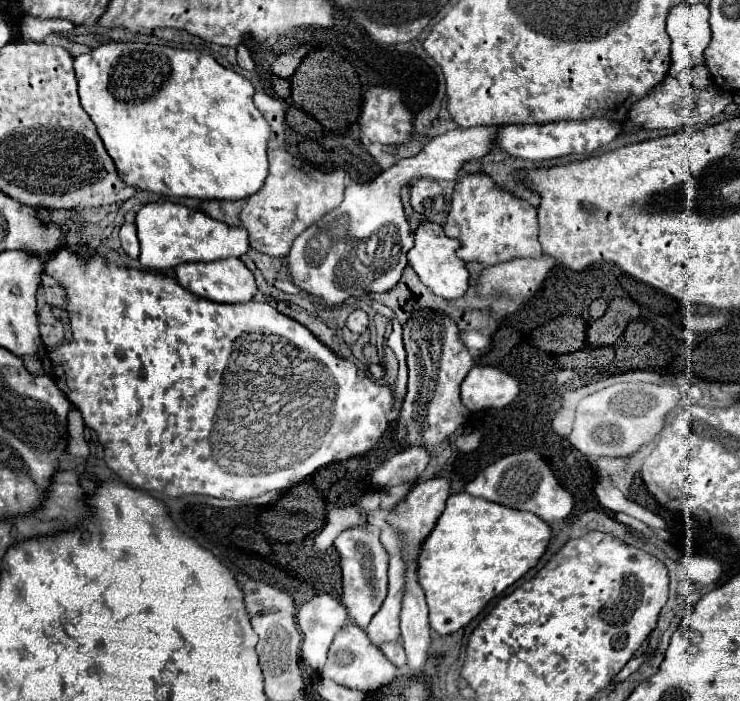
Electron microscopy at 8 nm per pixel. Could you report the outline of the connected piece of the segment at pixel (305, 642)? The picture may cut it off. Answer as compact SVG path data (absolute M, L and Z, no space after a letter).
M316 595L304 603L296 615L298 627L302 631L302 661L320 671L326 663L328 647L336 631L346 623L346 617L346 607L330 595Z

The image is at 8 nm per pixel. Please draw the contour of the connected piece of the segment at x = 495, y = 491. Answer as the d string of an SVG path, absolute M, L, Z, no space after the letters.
M530 449L506 455L494 463L490 463L486 469L482 469L476 475L474 481L470 481L466 485L466 493L512 507L512 509L530 511L530 513L538 515L540 519L544 519L546 523L564 519L574 507L574 499L572 499L570 491L558 483L556 475L548 467L548 463L542 459L542 455L536 451L530 451Z

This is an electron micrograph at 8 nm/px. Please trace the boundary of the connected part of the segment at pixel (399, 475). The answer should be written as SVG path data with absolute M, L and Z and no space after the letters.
M412 447L408 451L400 451L394 457L390 457L386 463L382 463L372 479L376 485L380 487L392 487L398 483L406 483L418 475L422 475L422 471L428 467L430 463L430 451L422 449L422 447Z

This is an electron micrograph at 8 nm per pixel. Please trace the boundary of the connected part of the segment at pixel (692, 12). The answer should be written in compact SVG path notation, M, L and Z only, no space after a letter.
M676 5L668 15L668 35L672 39L670 47L670 77L704 63L702 51L710 43L708 7L698 5Z

